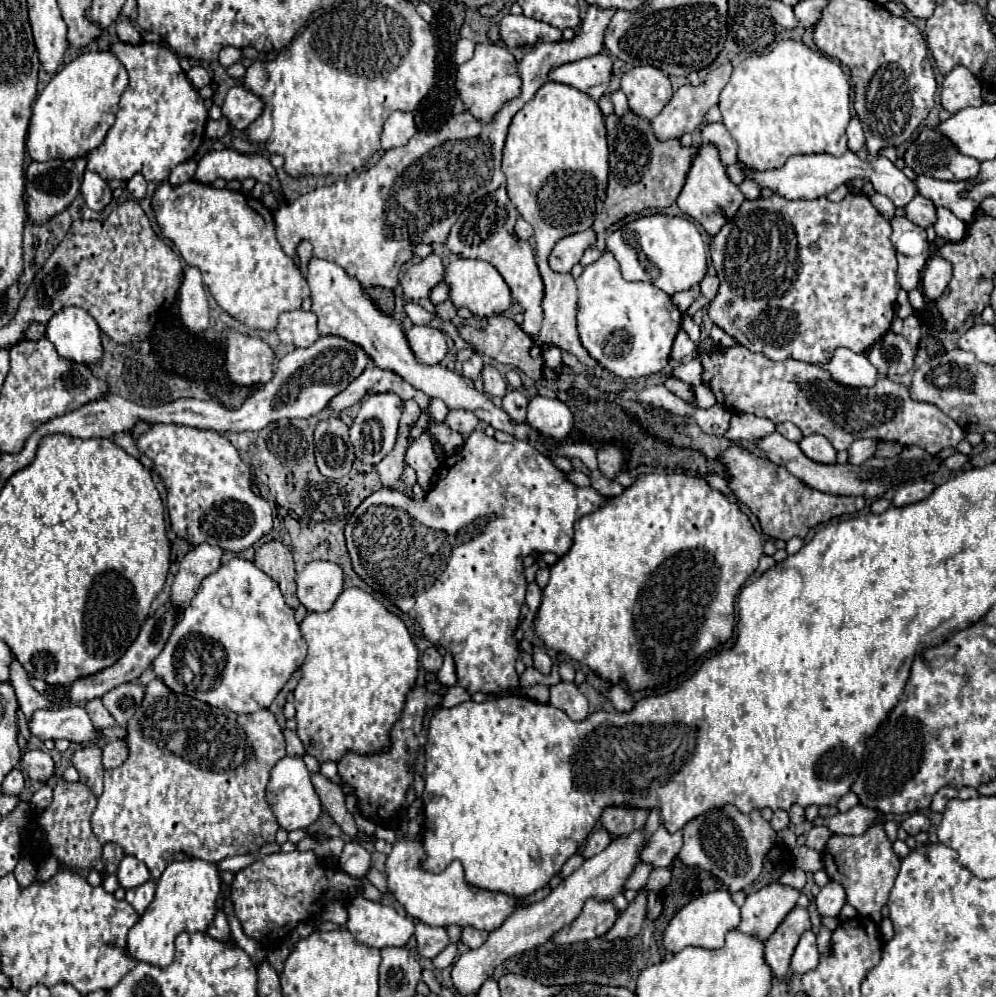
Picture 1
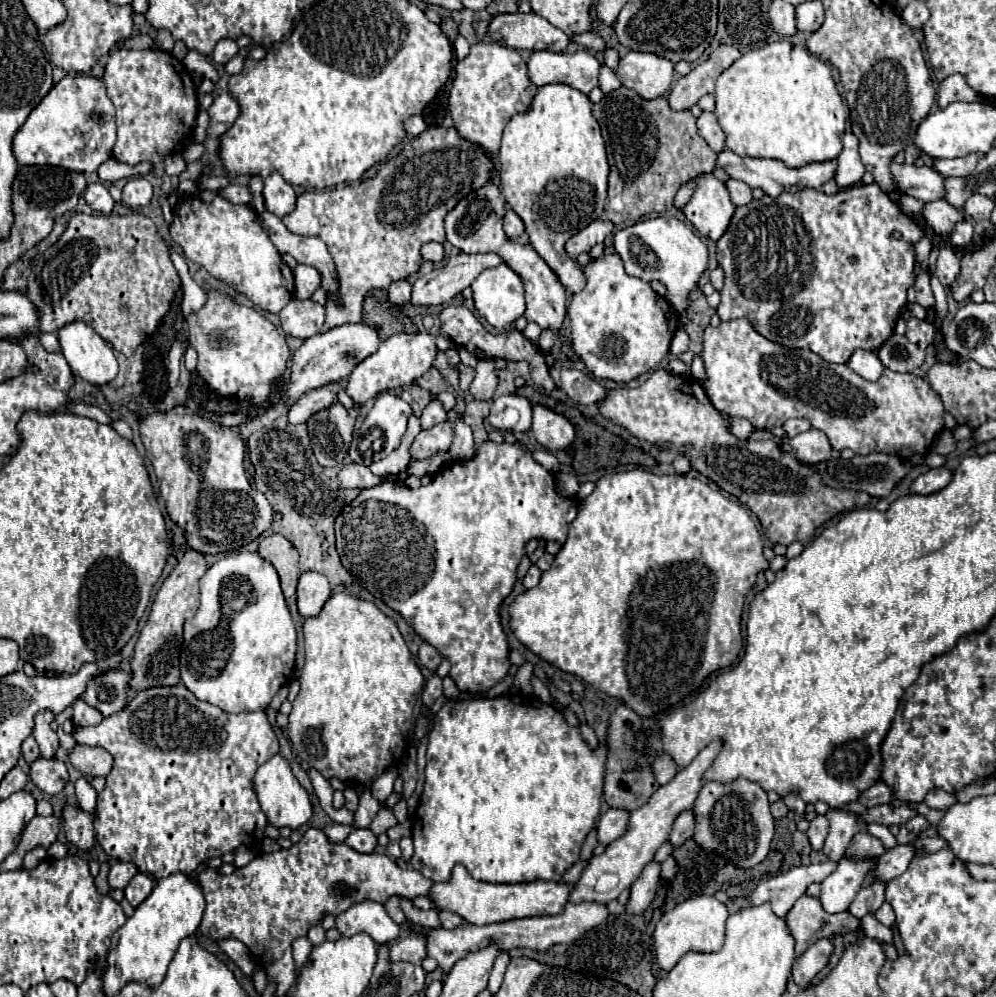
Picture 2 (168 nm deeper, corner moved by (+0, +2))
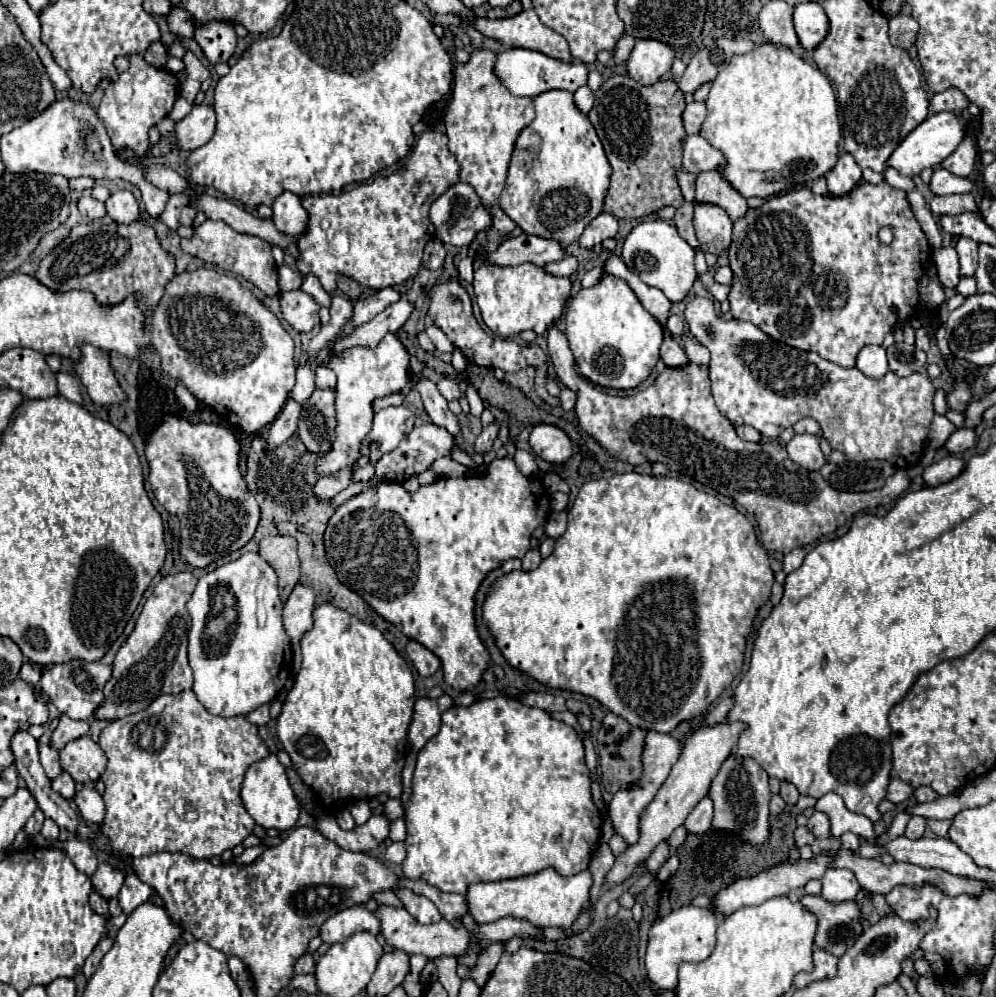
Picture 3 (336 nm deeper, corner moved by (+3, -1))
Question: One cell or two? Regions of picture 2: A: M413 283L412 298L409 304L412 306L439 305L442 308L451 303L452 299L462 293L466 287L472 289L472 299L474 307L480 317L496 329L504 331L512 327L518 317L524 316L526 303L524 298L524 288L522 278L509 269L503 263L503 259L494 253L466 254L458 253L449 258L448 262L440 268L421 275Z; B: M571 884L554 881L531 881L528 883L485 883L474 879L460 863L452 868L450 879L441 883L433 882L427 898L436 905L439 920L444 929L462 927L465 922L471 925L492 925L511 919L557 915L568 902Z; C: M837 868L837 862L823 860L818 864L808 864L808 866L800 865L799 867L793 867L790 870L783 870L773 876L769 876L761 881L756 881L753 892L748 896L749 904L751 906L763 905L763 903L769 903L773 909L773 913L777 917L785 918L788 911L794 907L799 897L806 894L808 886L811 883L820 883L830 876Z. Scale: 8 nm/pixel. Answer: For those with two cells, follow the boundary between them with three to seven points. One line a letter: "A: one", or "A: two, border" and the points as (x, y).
A: two, border (502, 263), (488, 266), (470, 285)
B: two, border (438, 911), (456, 912), (465, 921)
C: one

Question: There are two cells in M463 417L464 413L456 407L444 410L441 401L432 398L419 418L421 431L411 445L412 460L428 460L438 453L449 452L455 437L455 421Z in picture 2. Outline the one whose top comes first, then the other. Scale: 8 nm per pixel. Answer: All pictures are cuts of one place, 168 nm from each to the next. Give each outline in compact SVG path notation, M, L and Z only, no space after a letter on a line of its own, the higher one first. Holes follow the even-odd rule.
M437 397L432 398L419 418L420 428L421 430L431 429L434 425L444 421L445 418L447 418L447 410L442 408L441 401L438 401Z
M456 409L447 410L447 418L431 429L421 430L411 445L410 454L412 460L428 460L438 453L449 452L455 437L455 421L463 418L464 413Z

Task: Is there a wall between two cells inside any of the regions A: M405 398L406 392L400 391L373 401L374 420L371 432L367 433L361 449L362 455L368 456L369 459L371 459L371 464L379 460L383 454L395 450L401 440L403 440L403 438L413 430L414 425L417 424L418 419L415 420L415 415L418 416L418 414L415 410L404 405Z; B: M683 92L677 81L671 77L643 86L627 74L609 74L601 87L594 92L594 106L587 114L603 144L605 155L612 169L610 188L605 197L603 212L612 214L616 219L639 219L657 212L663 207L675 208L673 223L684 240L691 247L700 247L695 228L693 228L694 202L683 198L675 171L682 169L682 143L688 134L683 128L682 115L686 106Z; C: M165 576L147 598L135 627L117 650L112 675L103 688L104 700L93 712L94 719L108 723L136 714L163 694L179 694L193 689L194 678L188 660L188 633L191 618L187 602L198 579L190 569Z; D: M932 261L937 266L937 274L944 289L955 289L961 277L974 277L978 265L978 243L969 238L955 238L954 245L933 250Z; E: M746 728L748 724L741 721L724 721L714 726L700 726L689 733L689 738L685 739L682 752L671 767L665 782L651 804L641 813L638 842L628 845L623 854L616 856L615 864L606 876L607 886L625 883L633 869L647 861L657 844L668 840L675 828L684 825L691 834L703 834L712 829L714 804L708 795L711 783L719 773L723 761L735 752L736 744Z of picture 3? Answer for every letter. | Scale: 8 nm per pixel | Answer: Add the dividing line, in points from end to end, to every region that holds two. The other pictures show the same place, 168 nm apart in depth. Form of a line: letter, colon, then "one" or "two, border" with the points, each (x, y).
A: two, border (403, 405), (388, 405), (374, 413)
B: one
C: one
D: two, border (954, 245), (959, 263), (959, 272), (962, 276)
E: two, border (707, 795), (688, 812), (683, 821), (684, 824)

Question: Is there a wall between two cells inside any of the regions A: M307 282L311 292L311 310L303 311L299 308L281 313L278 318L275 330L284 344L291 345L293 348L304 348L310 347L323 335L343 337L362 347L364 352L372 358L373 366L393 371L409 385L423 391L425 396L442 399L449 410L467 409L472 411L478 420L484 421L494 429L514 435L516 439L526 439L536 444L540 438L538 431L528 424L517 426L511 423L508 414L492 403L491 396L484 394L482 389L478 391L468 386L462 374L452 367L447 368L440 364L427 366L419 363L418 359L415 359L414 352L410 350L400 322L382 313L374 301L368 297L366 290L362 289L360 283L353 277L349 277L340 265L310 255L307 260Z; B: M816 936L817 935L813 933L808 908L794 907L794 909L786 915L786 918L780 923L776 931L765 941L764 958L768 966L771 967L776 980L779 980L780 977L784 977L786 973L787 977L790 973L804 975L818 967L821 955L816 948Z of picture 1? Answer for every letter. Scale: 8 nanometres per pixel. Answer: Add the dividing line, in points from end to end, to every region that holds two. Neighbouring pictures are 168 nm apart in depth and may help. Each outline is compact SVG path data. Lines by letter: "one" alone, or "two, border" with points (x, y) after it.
A: two, border (311, 310), (316, 316), (317, 330), (320, 336)
B: two, border (812, 930), (808, 929), (800, 937), (791, 954), (788, 968), (790, 972)

